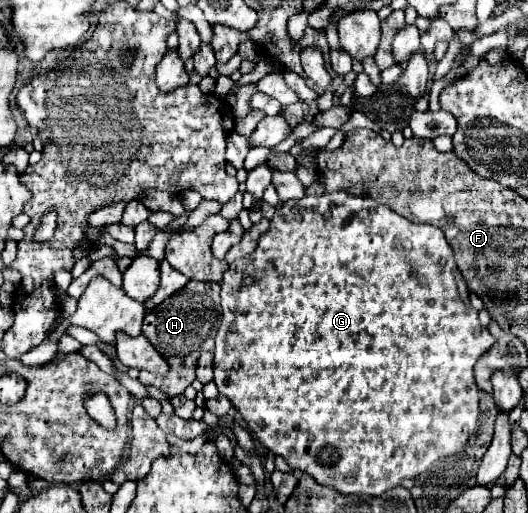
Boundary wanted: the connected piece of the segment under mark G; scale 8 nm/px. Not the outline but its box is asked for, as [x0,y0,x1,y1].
[214,193,496,497]

